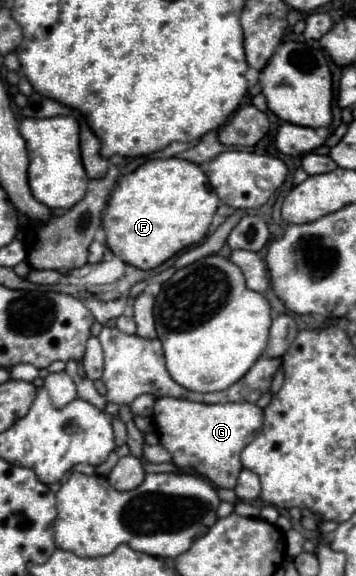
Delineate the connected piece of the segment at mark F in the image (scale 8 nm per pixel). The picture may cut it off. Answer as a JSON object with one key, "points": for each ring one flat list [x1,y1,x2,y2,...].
{"points":[[182,158,150,160,118,180,118,184,108,200,108,208,106,208,106,214,102,220,102,226,106,232,106,244,126,264,132,264,140,270,152,270,152,268,164,264,174,254,178,254,180,250,184,250,192,244,198,244,206,236,218,204,220,204,218,194,210,188,208,176,204,174,202,166,182,160]]}

